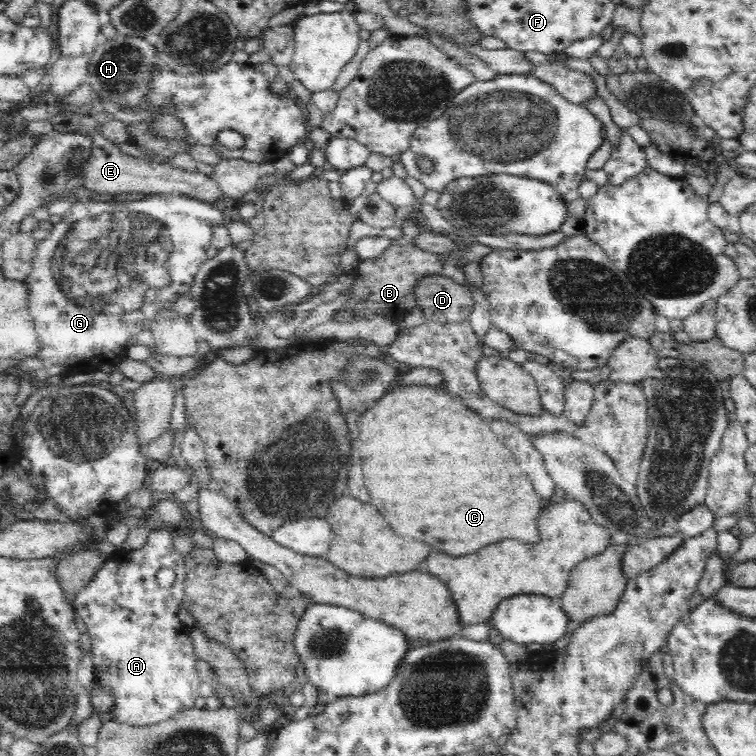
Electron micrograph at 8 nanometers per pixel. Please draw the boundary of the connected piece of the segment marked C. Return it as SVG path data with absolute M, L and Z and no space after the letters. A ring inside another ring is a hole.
M395 385L393 390L388 391L382 398L379 398L374 402L368 412L362 414L362 420L360 420L360 458L362 458L362 464L364 464L364 482L366 482L366 488L372 496L372 504L380 510L382 516L387 520L388 524L394 528L394 532L398 536L408 538L414 538L414 540L420 540L420 542L426 542L428 546L432 546L432 550L438 550L440 553L448 553L452 556L464 556L464 554L470 554L470 552L476 552L492 542L498 542L498 540L504 540L504 538L520 538L524 542L538 542L540 536L538 536L538 516L542 512L542 498L534 492L532 484L530 484L530 476L524 472L518 472L520 468L520 462L518 462L518 456L516 456L516 438L512 436L496 436L496 432L492 430L492 424L494 422L506 422L506 420L490 420L490 424L486 424L477 412L474 412L470 407L464 404L464 401L460 397L450 396L450 393L444 388L422 385Z

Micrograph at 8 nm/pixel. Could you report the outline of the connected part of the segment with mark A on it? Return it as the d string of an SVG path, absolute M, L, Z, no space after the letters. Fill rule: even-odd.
M169 527L154 529L142 548L130 551L119 549L107 558L104 566L96 570L92 580L76 593L72 602L76 616L80 616L88 626L87 634L92 639L95 684L112 688L113 718L122 724L150 726L170 720L178 712L193 708L196 699L201 696L201 681L196 671L198 659L191 632L178 617L180 604L184 600L185 568L185 556L174 548ZM162 568L170 568L176 573L174 584L169 587L162 587L156 581L156 574Z

